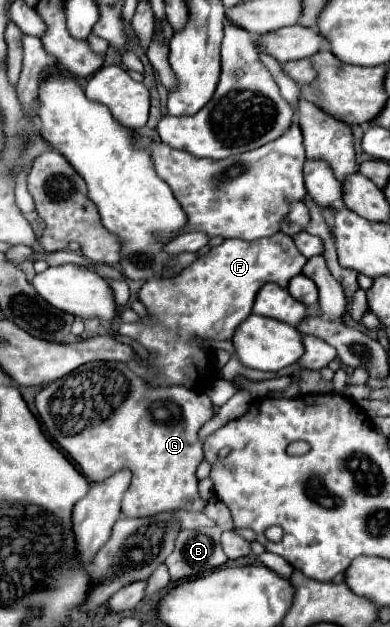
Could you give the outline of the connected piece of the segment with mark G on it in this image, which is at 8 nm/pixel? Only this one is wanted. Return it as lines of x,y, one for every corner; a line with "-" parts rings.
90,362
42,388
36,394
36,408
48,434
60,442
92,482
100,482
122,468
132,470
132,484
122,498
124,516
154,516
166,510
200,512
204,508
206,502
198,496
196,468
204,460
198,430
214,418
214,408
210,408
206,394
184,386
150,386
124,362

